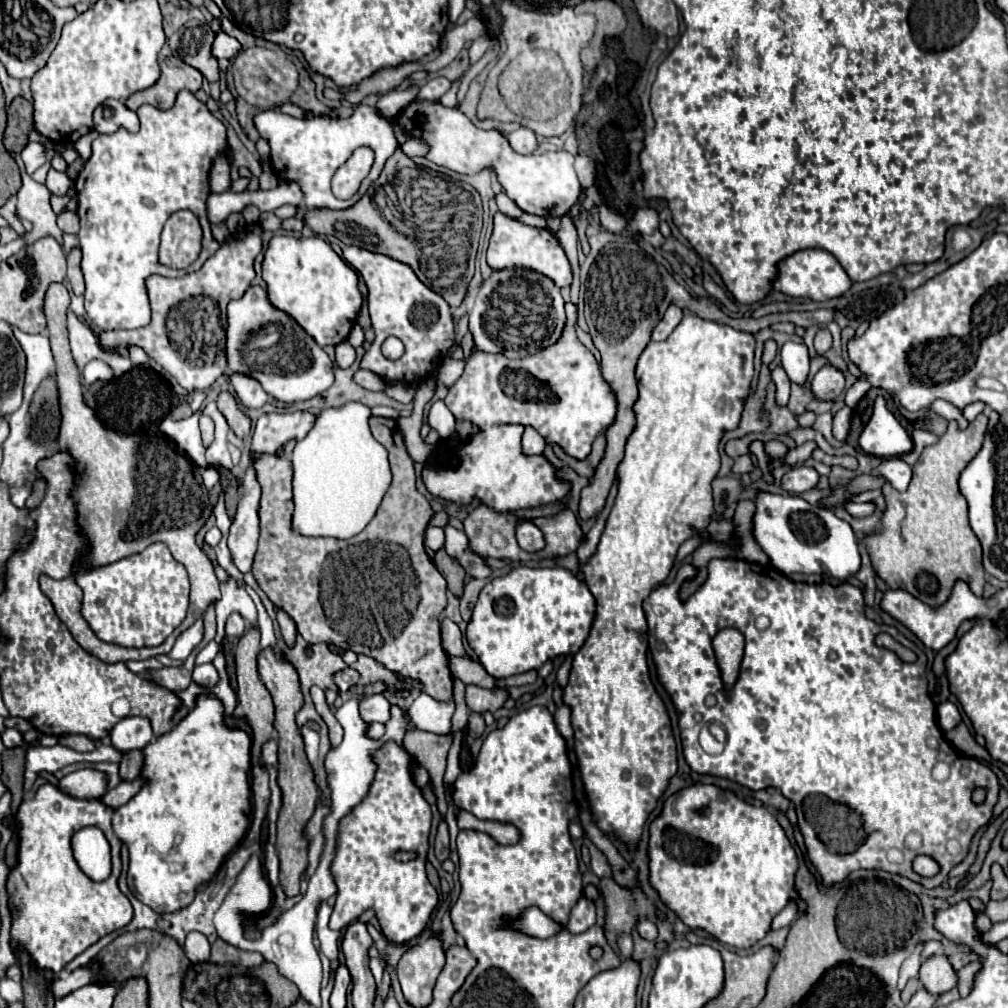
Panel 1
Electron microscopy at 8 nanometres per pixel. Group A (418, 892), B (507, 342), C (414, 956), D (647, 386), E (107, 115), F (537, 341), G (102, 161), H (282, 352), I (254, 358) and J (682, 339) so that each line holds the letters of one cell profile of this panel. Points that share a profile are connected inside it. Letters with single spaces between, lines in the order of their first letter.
A
B F
C
D J
E
G
H I

